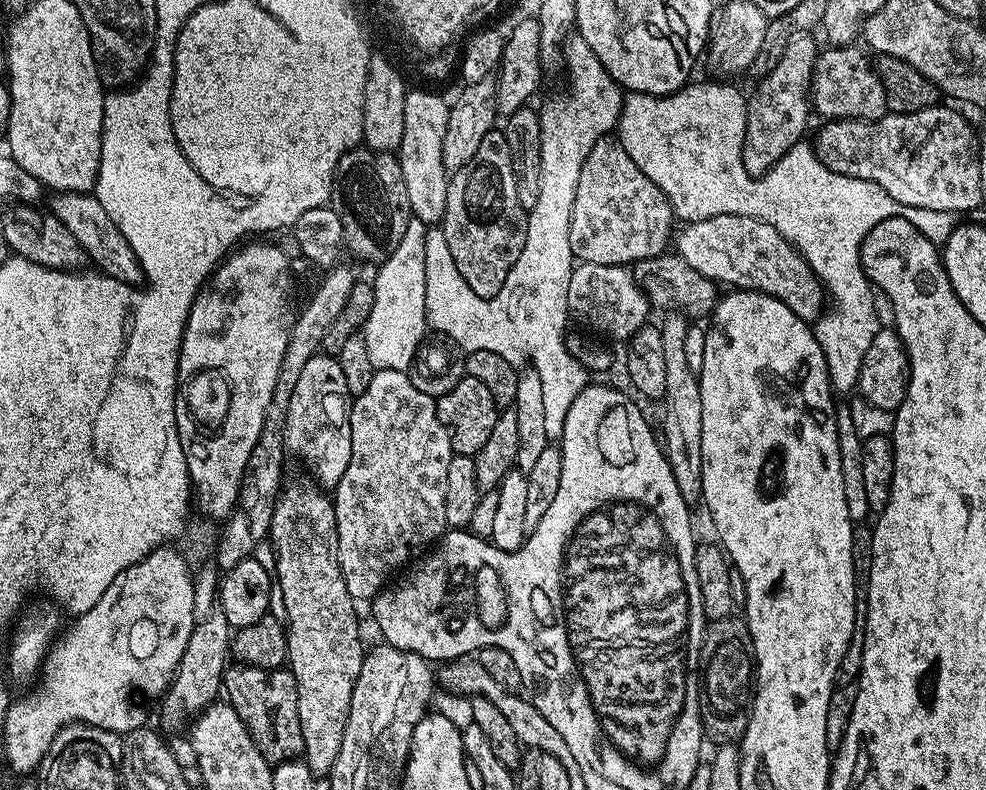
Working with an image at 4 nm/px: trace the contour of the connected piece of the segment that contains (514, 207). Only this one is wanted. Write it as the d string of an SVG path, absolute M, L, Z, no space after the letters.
M493 130L482 138L474 154L451 173L442 221L444 241L450 250L456 272L474 294L496 296L506 282L506 274L518 262L526 242L525 220L518 218L523 207L518 202L517 169L503 131Z

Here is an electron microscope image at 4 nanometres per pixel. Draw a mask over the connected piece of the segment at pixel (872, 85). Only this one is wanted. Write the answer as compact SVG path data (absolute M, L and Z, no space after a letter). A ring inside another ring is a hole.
M828 46L817 55L816 64L812 67L810 79L810 104L820 118L828 120L880 120L888 112L886 92L882 90L882 82L876 76L875 67L866 57L860 56L856 46Z

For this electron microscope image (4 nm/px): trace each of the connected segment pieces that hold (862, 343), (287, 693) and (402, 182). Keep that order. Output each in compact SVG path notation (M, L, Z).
M716 82L720 84L695 84L670 92L667 95L652 95L646 92L631 92L621 99L618 139L620 145L634 158L634 164L658 185L672 203L672 210L677 221L684 220L688 224L696 224L699 220L714 218L722 214L749 216L761 220L777 228L797 248L803 252L813 272L831 292L836 292L840 299L838 312L821 315L815 321L814 331L818 346L822 346L822 354L828 363L828 378L837 393L848 392L860 382L862 362L866 358L866 350L870 350L870 342L874 342L874 334L880 331L881 321L876 321L876 300L872 297L873 285L860 265L860 243L868 231L891 216L901 216L910 222L931 244L942 246L958 227L958 220L953 213L942 210L928 210L918 206L899 204L894 198L869 180L850 178L842 174L834 174L822 162L818 162L813 145L807 142L795 144L788 155L782 157L779 167L784 168L784 184L776 174L769 174L763 179L753 178L746 174L742 162L742 146L748 121L748 100L732 82Z
M285 670L274 672L250 672L243 677L236 692L234 705L239 721L242 722L251 746L260 755L265 768L279 773L279 768L291 756L299 754L303 748L311 747L311 736L305 722L304 703L300 690L300 680Z
M357 146L346 153L338 162L336 173L332 179L331 211L335 219L342 222L344 227L343 247L349 248L360 260L365 260L371 266L384 263L390 254L402 242L402 234L406 234L406 226L413 219L410 198L406 194L406 178L402 178L402 166L399 159L392 154L377 154L364 146Z

